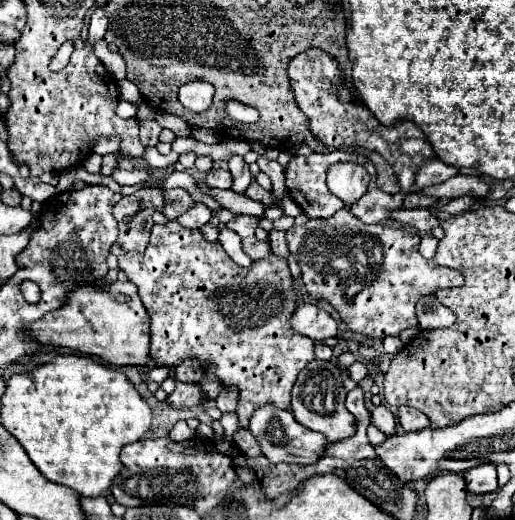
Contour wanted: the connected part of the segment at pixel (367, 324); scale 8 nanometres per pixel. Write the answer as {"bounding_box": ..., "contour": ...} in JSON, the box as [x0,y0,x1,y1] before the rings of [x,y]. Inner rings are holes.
{"bounding_box":[286,209,464,339],"contour":[[[340,209],[334,217],[328,219],[308,219],[306,225],[294,225],[286,231],[286,243],[302,269],[302,281],[308,295],[316,301],[326,301],[332,305],[350,331],[374,339],[398,335],[402,329],[418,325],[414,305],[420,297],[430,295],[436,289],[464,285],[464,275],[460,271],[436,265],[434,261],[420,255],[420,239],[420,233],[410,227],[394,229],[384,225],[366,225],[358,221],[358,217],[352,217],[350,209]]]}

